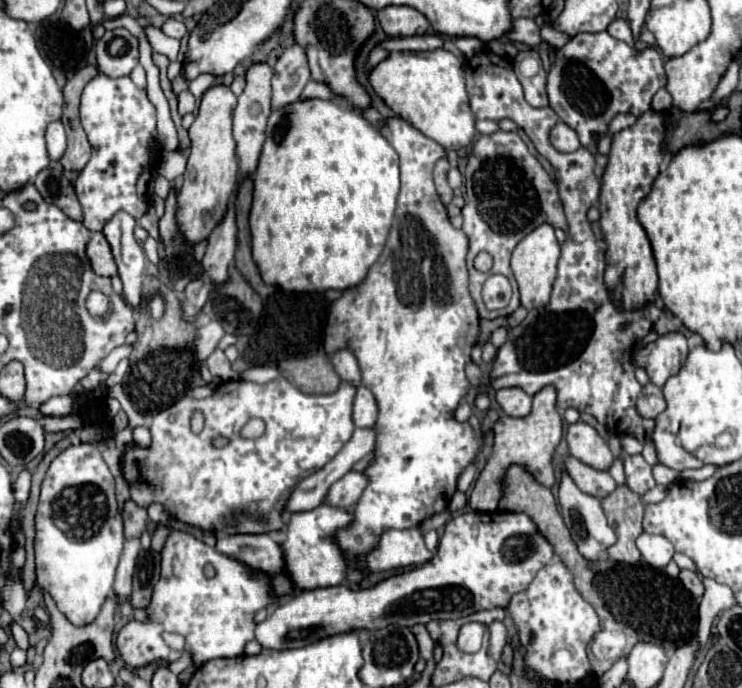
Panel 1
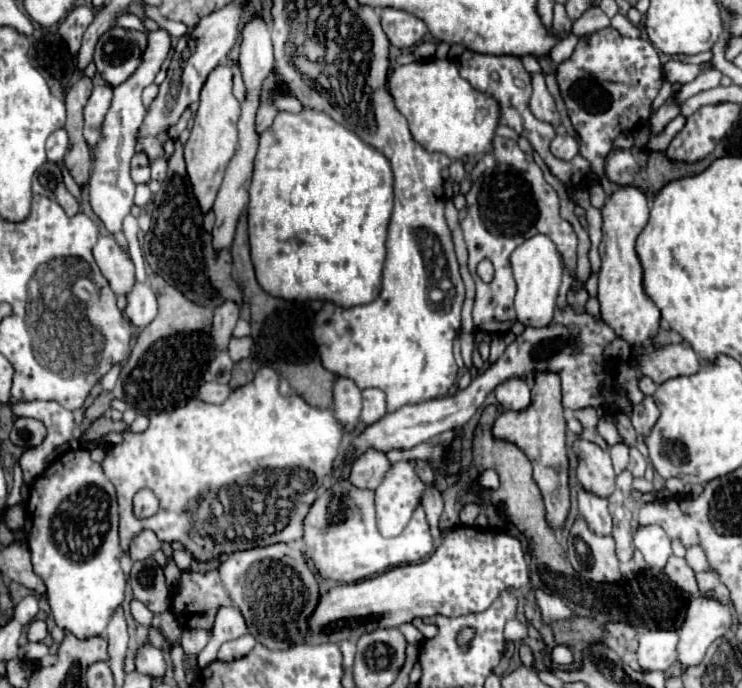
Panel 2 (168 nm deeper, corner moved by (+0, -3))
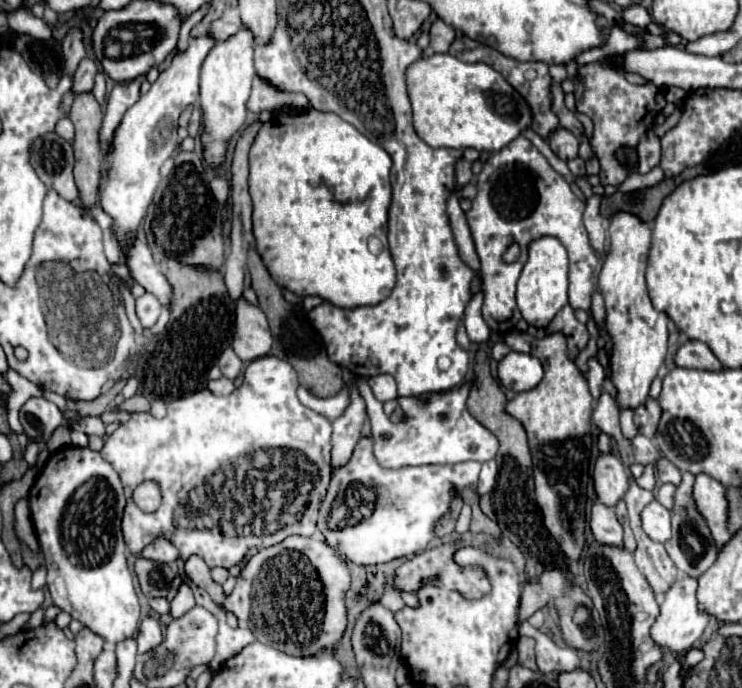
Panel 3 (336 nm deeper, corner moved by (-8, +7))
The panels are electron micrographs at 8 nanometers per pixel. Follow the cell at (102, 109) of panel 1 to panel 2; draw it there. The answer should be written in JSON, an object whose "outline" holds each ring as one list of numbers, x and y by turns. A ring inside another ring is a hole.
{"outline":[[95,86,93,94,85,106,85,140,93,148,99,142,99,128,103,124,103,116,107,114,107,108,111,104,111,86]]}

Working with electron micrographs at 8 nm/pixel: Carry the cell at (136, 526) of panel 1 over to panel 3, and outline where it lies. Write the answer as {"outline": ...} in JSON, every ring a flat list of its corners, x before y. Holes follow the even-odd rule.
{"outline":[[159,536,159,538,155,538,155,542,151,542,143,548,141,556,149,558,149,560,155,560,155,562,165,562,167,564,167,562,173,562,173,560,179,558,179,550,167,538]]}

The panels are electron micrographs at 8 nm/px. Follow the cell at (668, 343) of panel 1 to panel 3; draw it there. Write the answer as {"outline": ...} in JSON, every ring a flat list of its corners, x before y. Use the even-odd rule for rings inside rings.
{"outline":[[689,340,677,350,675,364,695,370,723,370,723,364,715,358,715,354,707,348,707,344,697,340]]}

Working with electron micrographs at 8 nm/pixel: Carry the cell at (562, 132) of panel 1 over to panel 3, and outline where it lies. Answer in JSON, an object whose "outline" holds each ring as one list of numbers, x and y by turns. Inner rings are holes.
{"outline":[[559,128,553,132,553,136,549,138,549,146,551,150,561,158,561,160,571,160,577,158,577,150,579,150,579,140,565,128]]}

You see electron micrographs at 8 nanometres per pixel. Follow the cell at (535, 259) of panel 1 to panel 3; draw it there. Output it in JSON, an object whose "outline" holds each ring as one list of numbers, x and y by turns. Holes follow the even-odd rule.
{"outline":[[543,236,529,244,529,258,517,282,517,306,527,324,545,328,553,320,553,316,567,304,567,268,567,250,557,238]]}

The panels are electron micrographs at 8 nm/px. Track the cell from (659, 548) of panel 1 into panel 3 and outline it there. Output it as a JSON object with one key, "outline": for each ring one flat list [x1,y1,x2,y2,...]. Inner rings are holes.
{"outline":[[653,500,641,512,641,520,643,520,643,530,651,540,667,542,671,538,671,514,657,500]]}

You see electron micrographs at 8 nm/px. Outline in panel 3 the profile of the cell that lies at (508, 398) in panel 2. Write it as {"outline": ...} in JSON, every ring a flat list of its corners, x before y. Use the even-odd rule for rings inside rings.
{"outline":[[509,352,499,362,499,380,505,388,513,390,515,394,533,390,543,378,541,362,529,354]]}

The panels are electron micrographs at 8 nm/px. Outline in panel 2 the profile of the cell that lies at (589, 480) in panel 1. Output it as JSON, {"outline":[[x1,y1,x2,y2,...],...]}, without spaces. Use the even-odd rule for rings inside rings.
{"outline":[[579,490,579,516,587,522,589,530,597,536,611,534,611,516,607,512,609,500,591,496,591,492]]}

